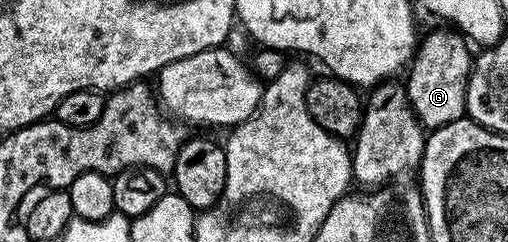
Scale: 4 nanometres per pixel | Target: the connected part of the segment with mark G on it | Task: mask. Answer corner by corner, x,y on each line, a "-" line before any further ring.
452,28
444,29
448,30
432,30
419,39
416,53
406,70
406,89
412,111
421,126
429,131
465,117
466,88
474,61
473,51
468,51
469,43
464,35

